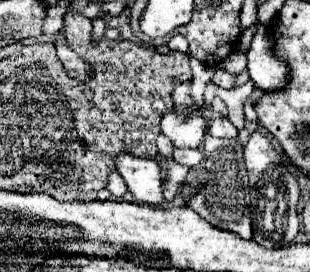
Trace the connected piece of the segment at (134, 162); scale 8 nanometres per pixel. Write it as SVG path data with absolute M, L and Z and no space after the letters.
M122 150L120 156L116 156L116 172L122 176L128 192L136 198L138 204L156 206L164 200L158 160L138 158Z

